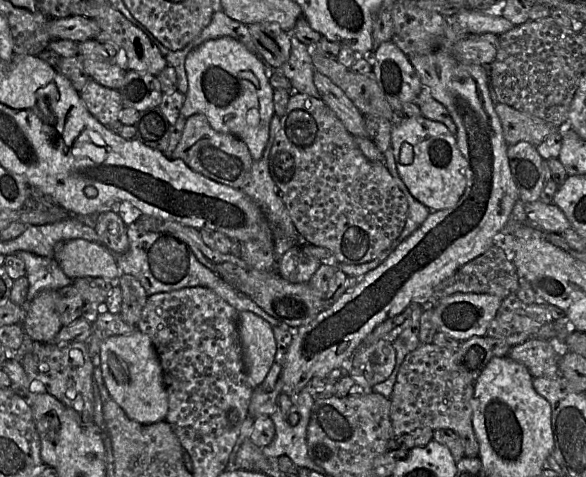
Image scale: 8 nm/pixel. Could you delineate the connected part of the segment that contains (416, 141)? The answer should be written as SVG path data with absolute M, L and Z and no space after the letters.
M422 115L404 117L392 126L391 147L399 176L417 201L426 206L430 212L448 209L457 204L466 188L466 159L457 146L456 137L443 123Z

